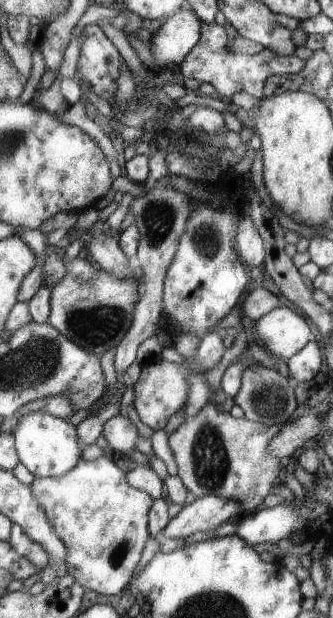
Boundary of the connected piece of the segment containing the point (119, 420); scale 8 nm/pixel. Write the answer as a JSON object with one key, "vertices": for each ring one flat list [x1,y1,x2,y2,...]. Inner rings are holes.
{"vertices":[[119,411,104,424,103,436,109,447,128,456,132,451,138,450,141,433,133,419]]}

